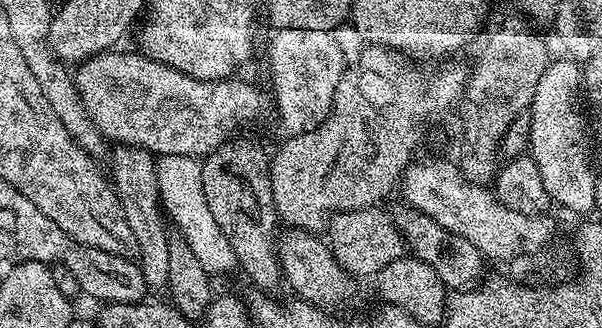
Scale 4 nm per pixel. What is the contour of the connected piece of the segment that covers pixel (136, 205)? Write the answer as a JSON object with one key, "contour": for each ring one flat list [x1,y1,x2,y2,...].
{"contour":[[118,146,114,152,114,176,112,172,112,185,118,193,118,201,122,203,124,218,128,218,128,226,132,229,132,235,136,238,138,254,137,263,144,274,144,282,147,289,165,289,170,282,170,267,168,266,168,220,164,215,162,201,159,199,157,182,158,165,154,153,147,152,144,148,133,146]]}

